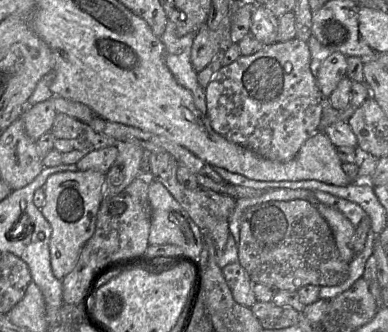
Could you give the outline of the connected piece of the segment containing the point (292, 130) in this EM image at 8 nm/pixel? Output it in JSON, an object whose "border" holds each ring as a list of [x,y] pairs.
{"border":[[[295,37],[286,42],[275,42],[271,45],[264,46],[260,51],[252,55],[241,55],[231,64],[222,66],[205,89],[207,117],[213,129],[228,141],[246,147],[268,160],[277,162],[288,162],[292,160],[299,152],[304,142],[317,131],[321,131],[319,130],[319,124],[322,118],[324,98],[317,85],[316,76],[314,76],[311,72],[310,62],[311,54],[308,42],[302,41]]]}

